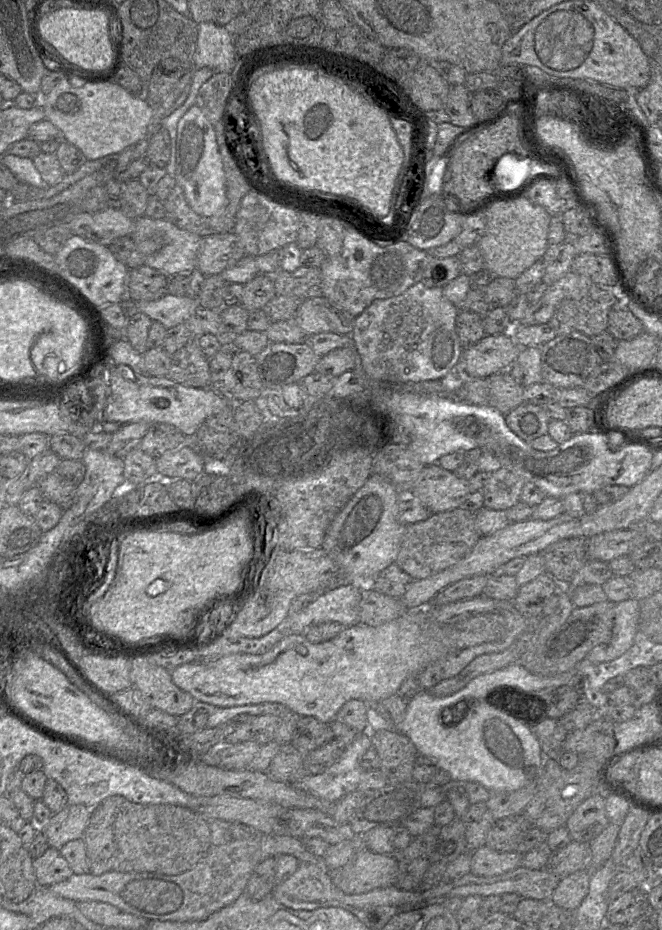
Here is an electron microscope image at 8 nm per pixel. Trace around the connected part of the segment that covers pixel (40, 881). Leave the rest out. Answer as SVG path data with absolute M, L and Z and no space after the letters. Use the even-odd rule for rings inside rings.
M49 847L41 856L33 859L37 885L50 886L69 878L73 871L58 849Z

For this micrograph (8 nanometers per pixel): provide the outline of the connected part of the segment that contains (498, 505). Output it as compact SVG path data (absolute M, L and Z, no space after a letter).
M501 467L489 474L481 491L483 507L491 510L506 510L520 500L524 480L516 474Z

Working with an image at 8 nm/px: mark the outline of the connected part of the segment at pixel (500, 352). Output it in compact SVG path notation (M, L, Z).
M509 333L486 335L477 343L464 347L460 361L469 378L484 378L506 371L521 349Z

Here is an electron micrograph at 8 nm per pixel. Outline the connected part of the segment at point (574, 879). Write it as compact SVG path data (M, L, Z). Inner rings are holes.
M581 870L562 878L552 894L553 902L563 909L577 909L589 892L590 874Z

